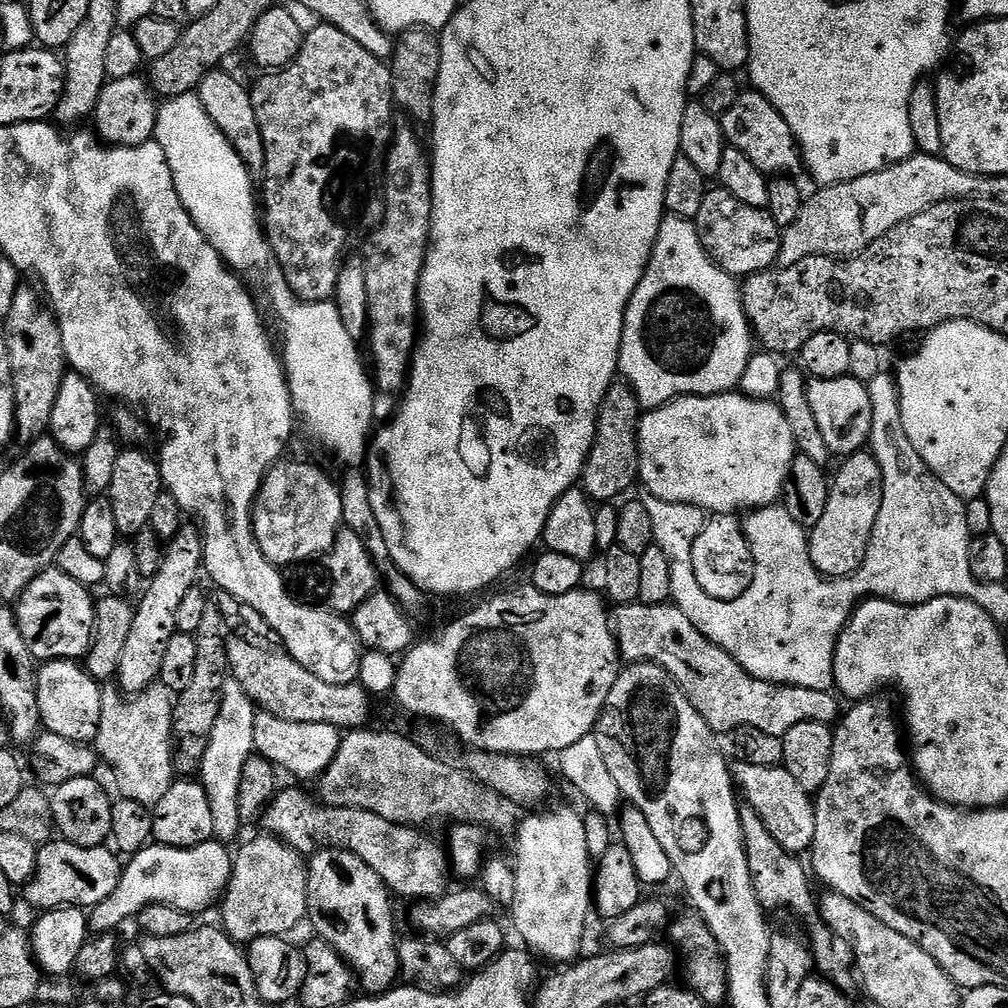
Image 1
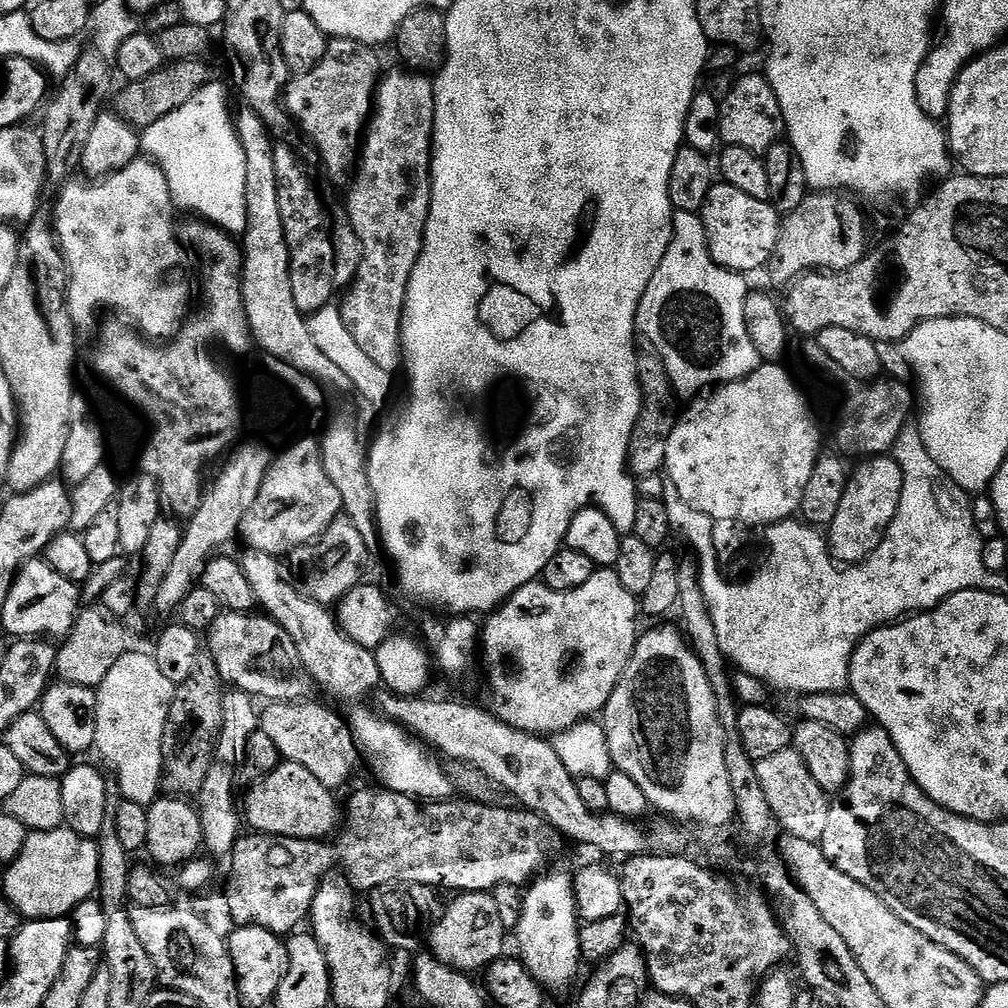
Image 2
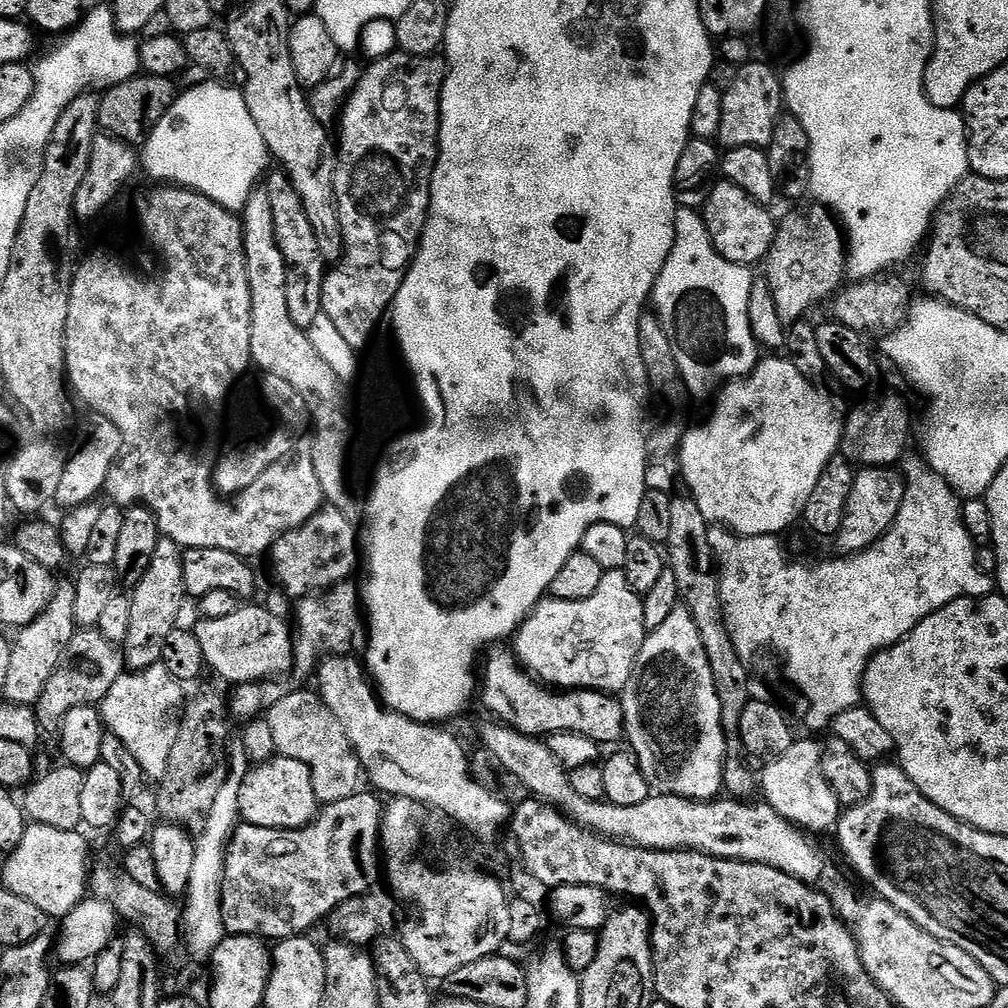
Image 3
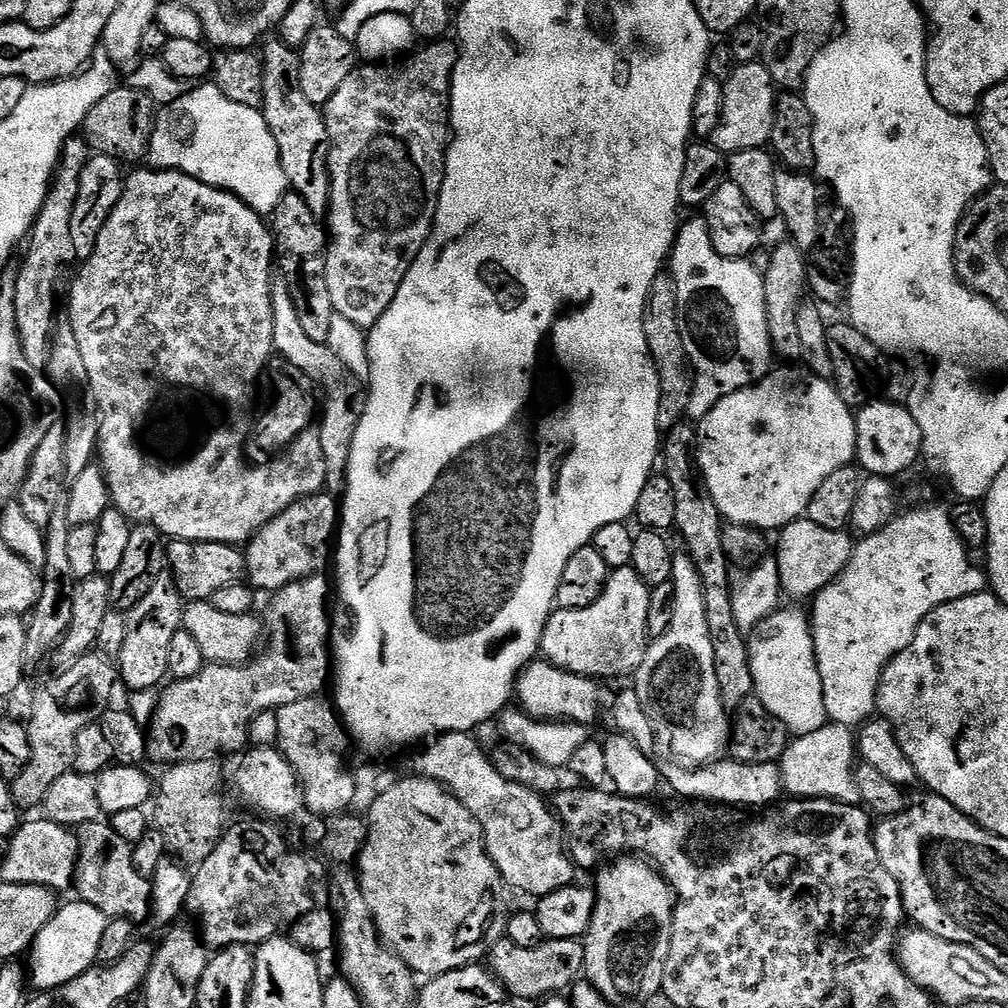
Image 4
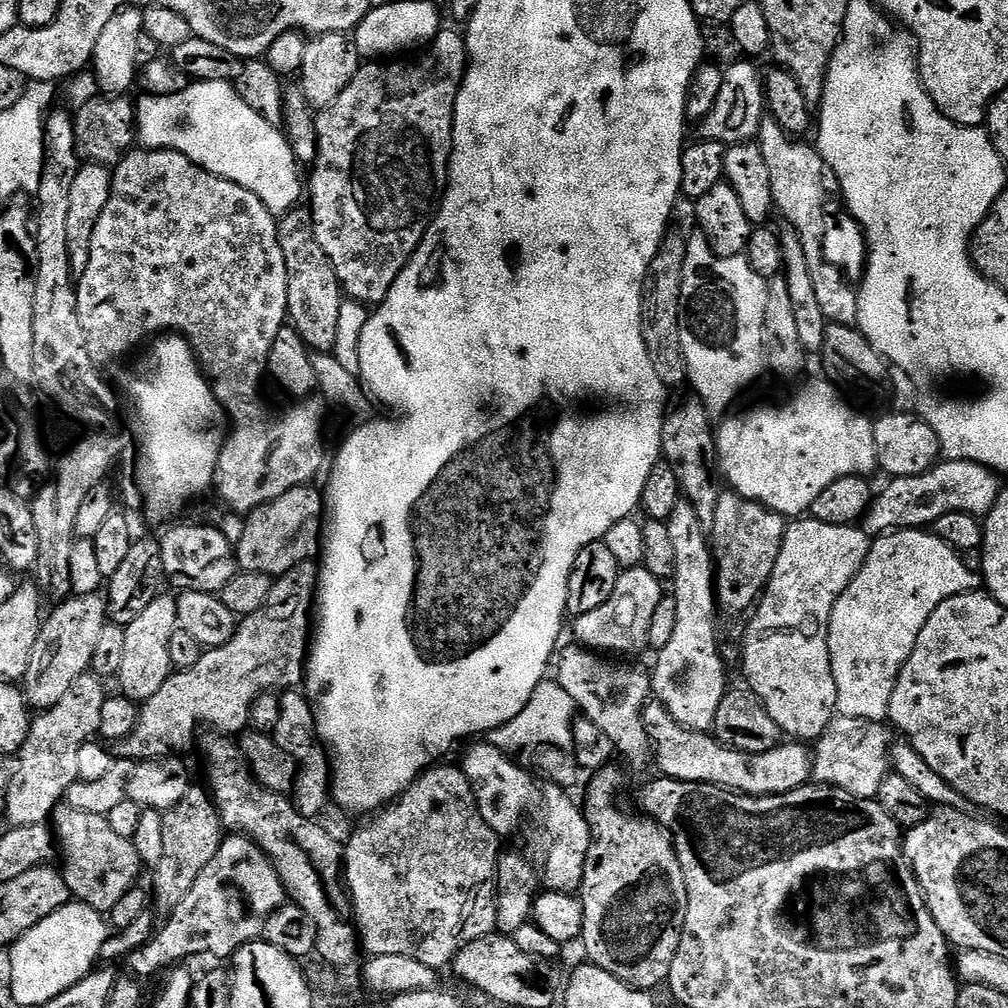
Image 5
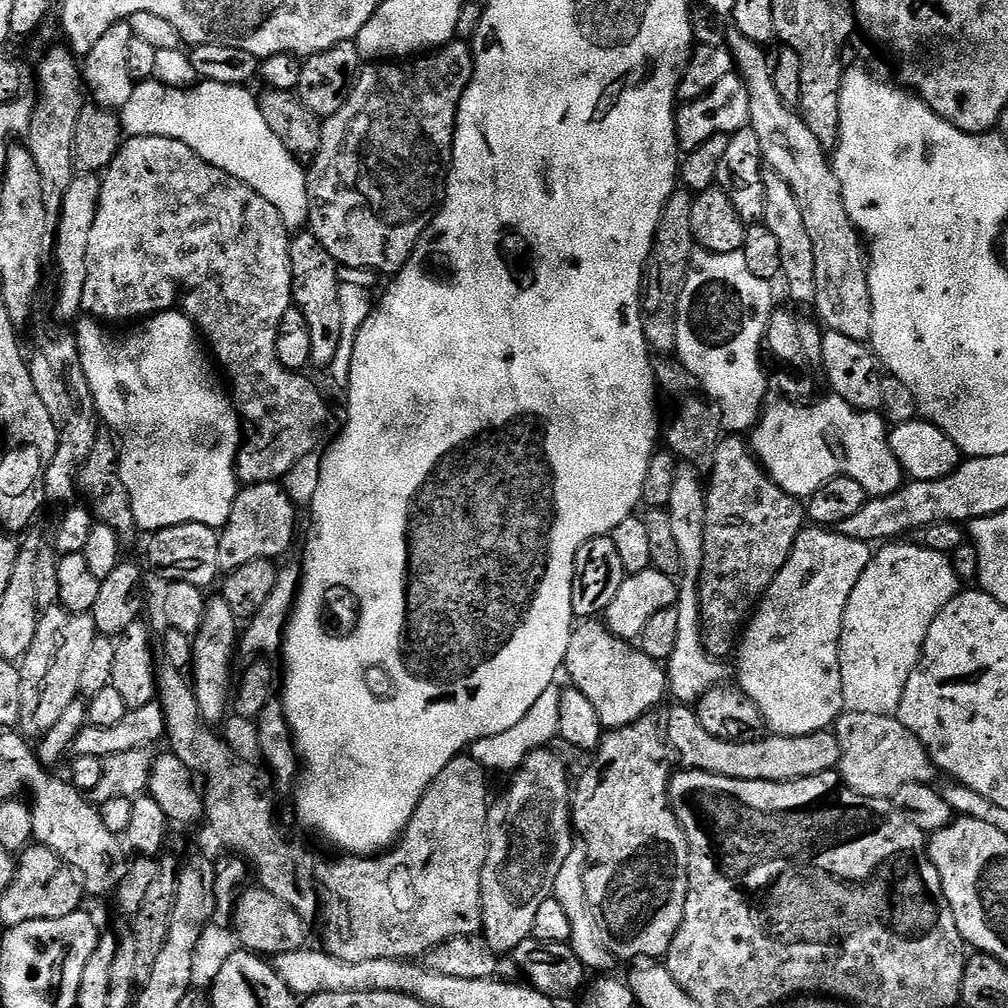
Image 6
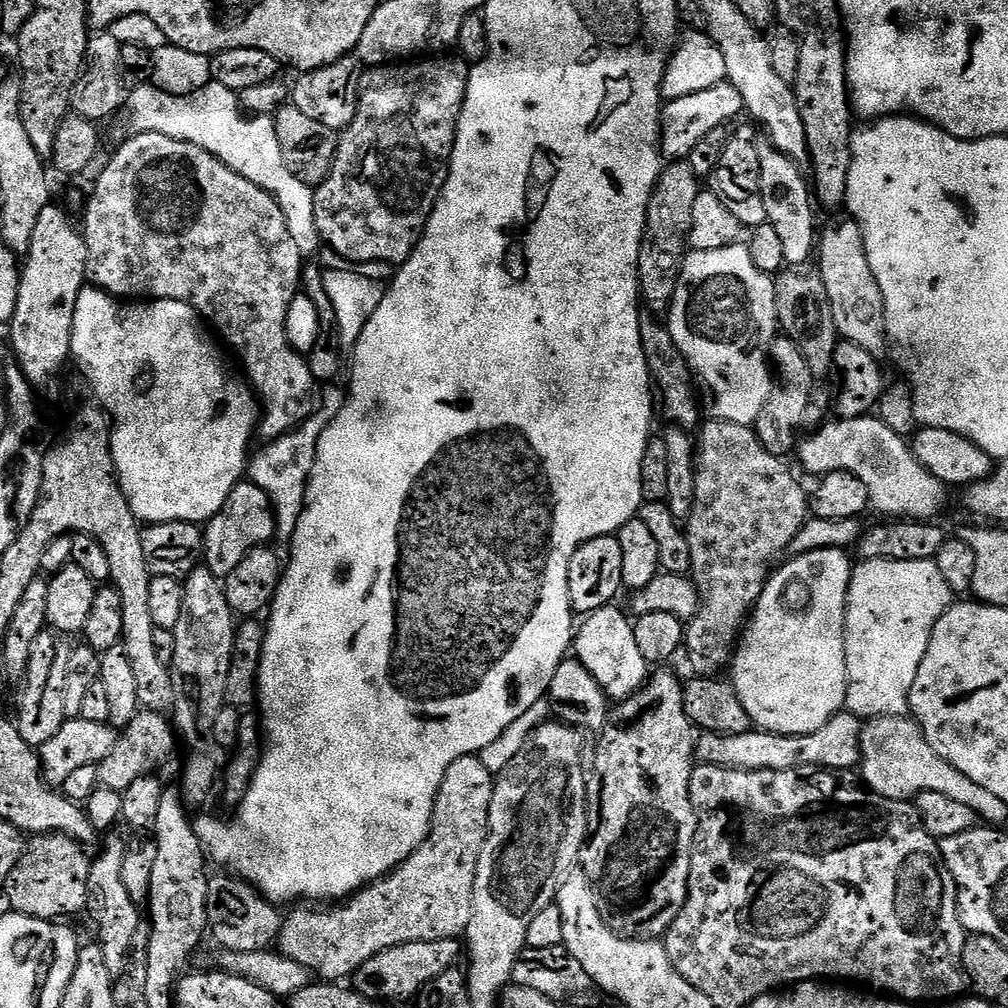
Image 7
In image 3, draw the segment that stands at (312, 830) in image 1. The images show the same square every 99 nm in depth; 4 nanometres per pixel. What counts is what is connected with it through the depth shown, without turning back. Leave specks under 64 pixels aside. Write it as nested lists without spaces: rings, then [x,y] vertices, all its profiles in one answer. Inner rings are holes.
[[[277,754],[265,764],[249,767],[238,790],[238,806],[243,823],[274,830],[304,828],[316,819],[318,811],[310,766]]]

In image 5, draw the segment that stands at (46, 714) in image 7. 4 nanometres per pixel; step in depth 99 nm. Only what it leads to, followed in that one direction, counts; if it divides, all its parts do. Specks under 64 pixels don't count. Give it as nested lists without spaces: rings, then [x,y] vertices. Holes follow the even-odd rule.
[[[100,592],[85,596],[71,595],[55,605],[52,613],[43,617],[38,642],[34,642],[34,650],[30,654],[30,666],[26,666],[26,674],[22,681],[24,697],[32,710],[43,710],[50,706],[58,706],[64,697],[78,682],[83,672],[89,671],[94,658],[94,645],[102,635],[105,624],[109,623],[108,601]]]

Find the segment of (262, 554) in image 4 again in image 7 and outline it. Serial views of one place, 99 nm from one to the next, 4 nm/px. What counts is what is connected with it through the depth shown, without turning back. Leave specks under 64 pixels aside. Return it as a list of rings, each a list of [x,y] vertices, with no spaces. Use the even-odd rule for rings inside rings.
[[[251,482],[237,484],[235,490],[226,498],[222,510],[214,514],[203,525],[204,558],[203,567],[221,578],[234,574],[234,566],[250,554],[250,550],[265,547],[276,535],[276,518],[267,493]]]

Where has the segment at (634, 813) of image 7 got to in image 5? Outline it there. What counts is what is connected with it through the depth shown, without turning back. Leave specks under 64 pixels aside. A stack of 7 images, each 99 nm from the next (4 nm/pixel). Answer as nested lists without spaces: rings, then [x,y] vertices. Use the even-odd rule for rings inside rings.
[[[616,766],[599,768],[591,773],[589,780],[592,781],[588,784],[588,793],[582,799],[582,811],[588,820],[592,845],[578,889],[584,907],[582,945],[588,955],[585,957],[632,988],[655,990],[659,984],[661,987],[667,981],[670,966],[674,966],[674,954],[678,954],[688,909],[686,878],[678,862],[676,845],[672,843],[672,835],[668,830],[655,820],[620,812],[616,795],[624,784],[624,776]]]

